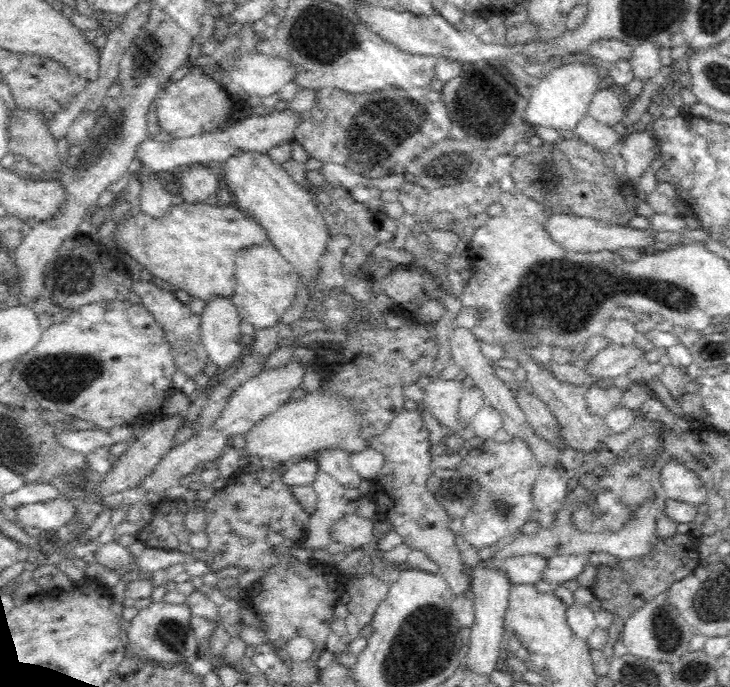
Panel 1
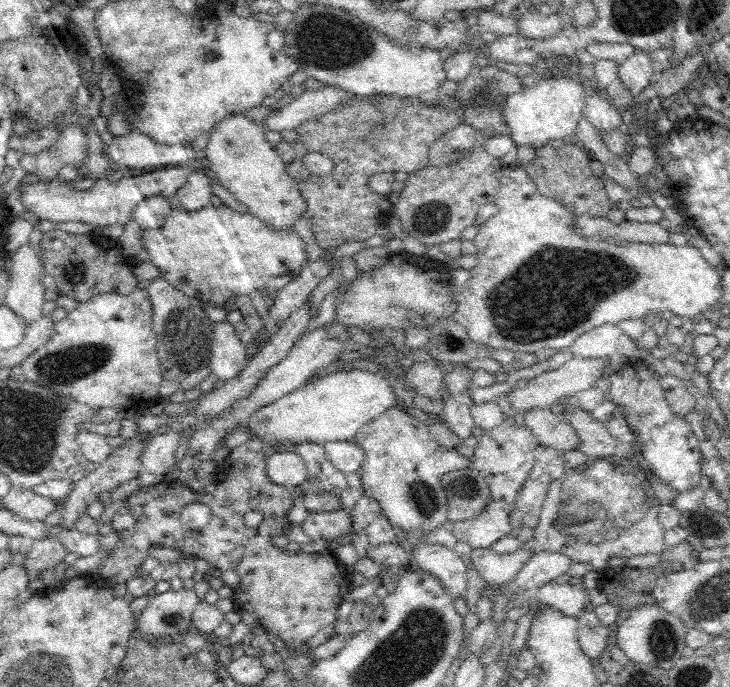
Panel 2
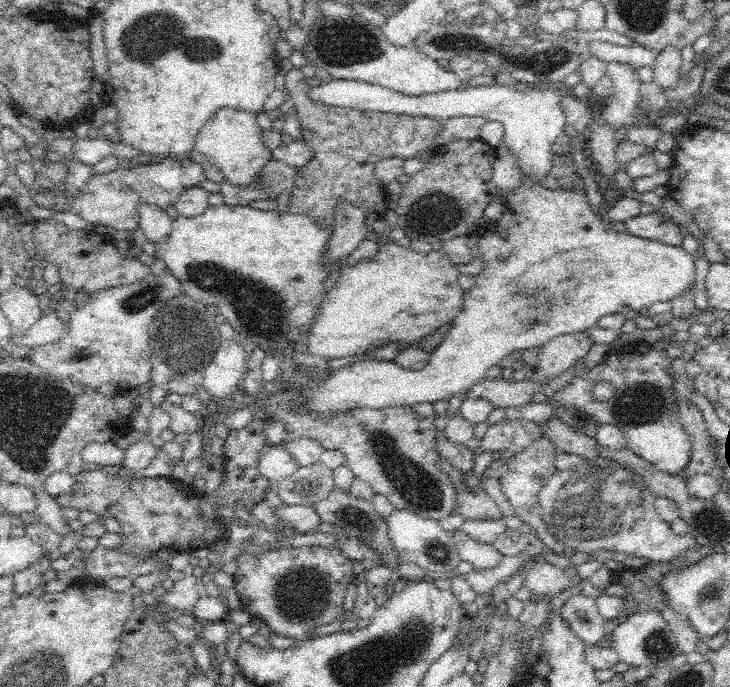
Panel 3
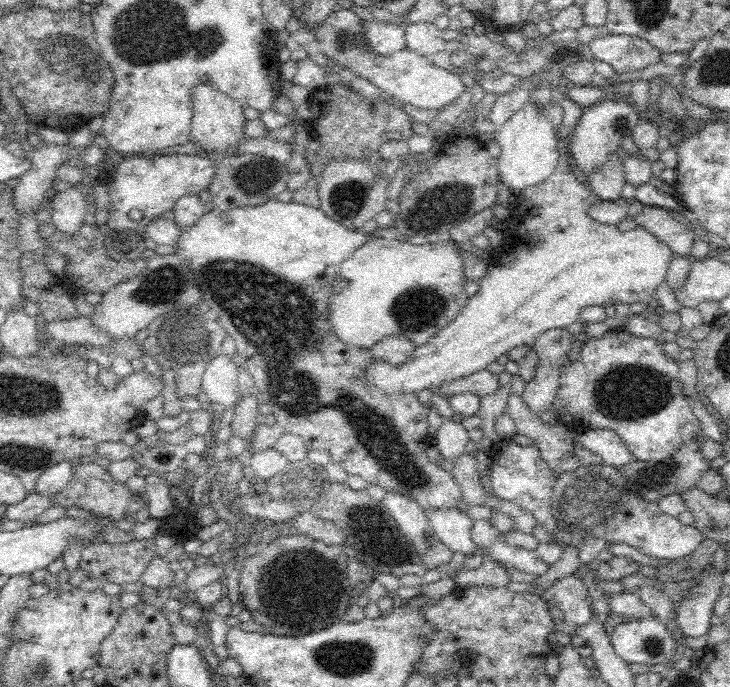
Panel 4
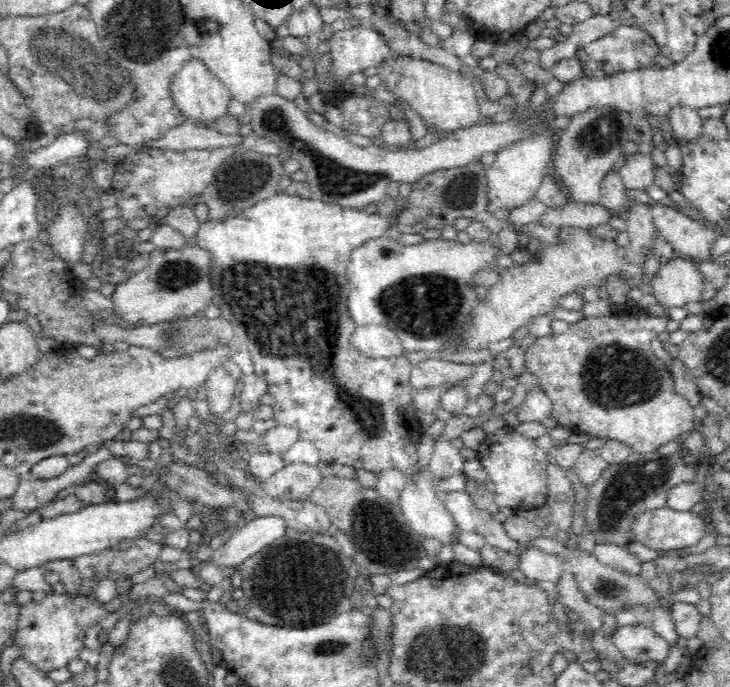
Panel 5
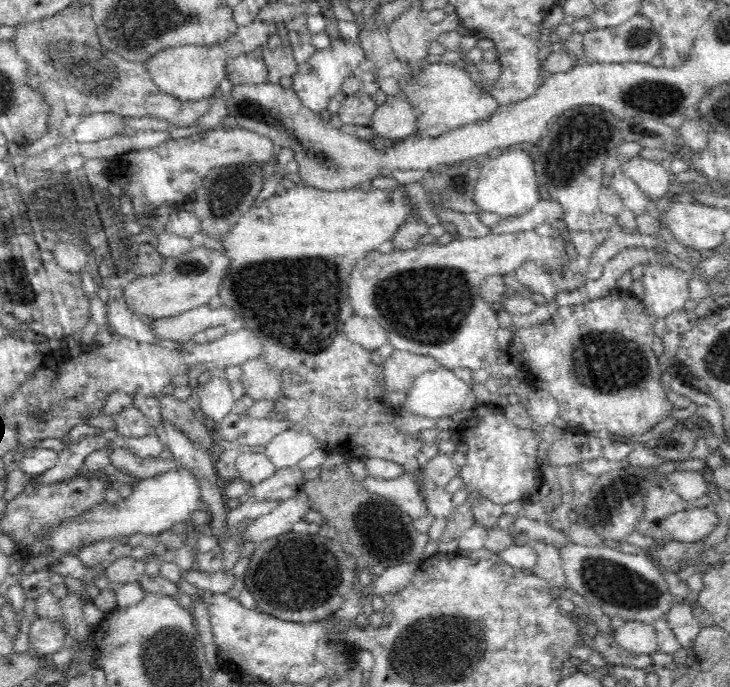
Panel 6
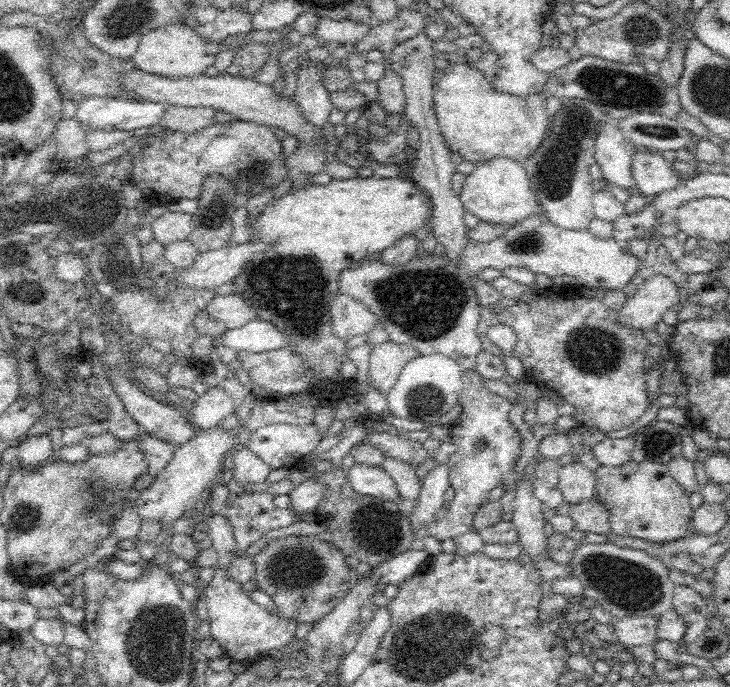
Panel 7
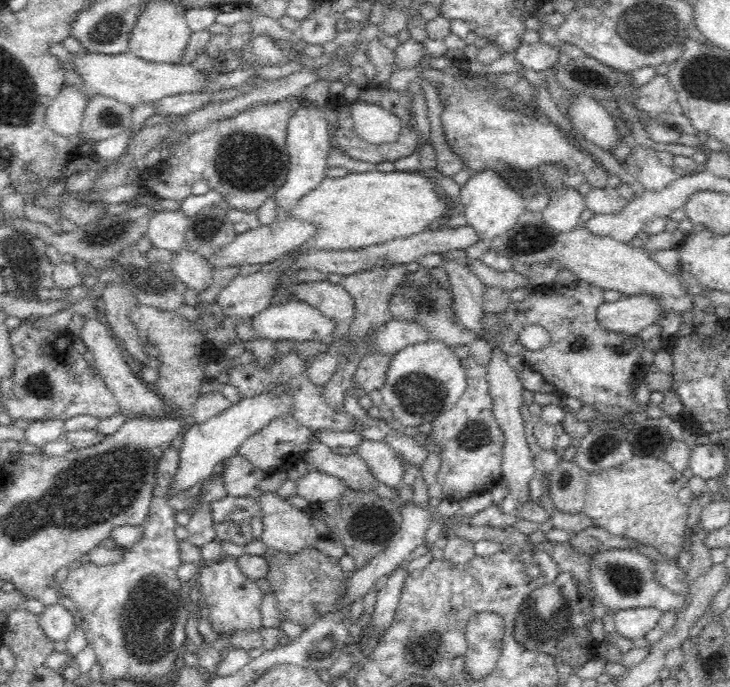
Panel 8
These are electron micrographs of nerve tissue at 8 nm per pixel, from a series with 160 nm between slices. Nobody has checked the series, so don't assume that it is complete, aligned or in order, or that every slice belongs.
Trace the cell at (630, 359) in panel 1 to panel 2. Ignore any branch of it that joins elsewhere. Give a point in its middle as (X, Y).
(545, 391)

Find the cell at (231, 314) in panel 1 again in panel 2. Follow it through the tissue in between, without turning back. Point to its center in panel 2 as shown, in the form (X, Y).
(229, 354)

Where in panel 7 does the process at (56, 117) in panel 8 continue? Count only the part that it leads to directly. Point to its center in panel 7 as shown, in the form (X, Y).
(71, 144)

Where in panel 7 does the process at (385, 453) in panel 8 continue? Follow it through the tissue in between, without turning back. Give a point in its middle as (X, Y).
(409, 485)

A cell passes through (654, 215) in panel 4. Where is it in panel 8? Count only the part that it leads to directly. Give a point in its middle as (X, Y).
(719, 212)

